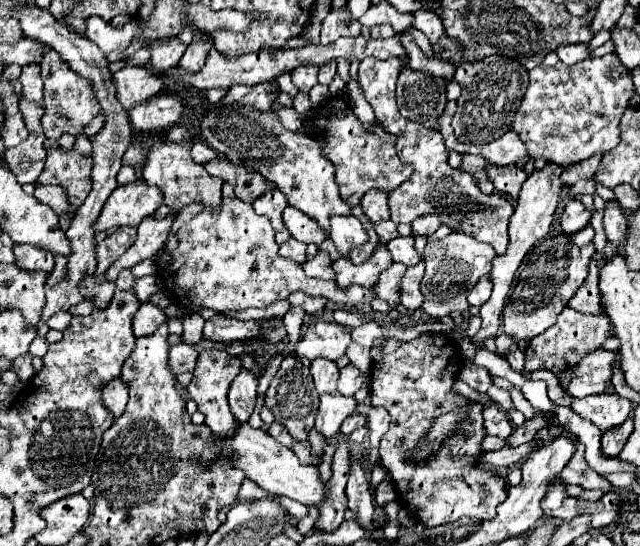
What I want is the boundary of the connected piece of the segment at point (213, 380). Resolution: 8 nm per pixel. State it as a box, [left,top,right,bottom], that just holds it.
[187,349,241,437]

